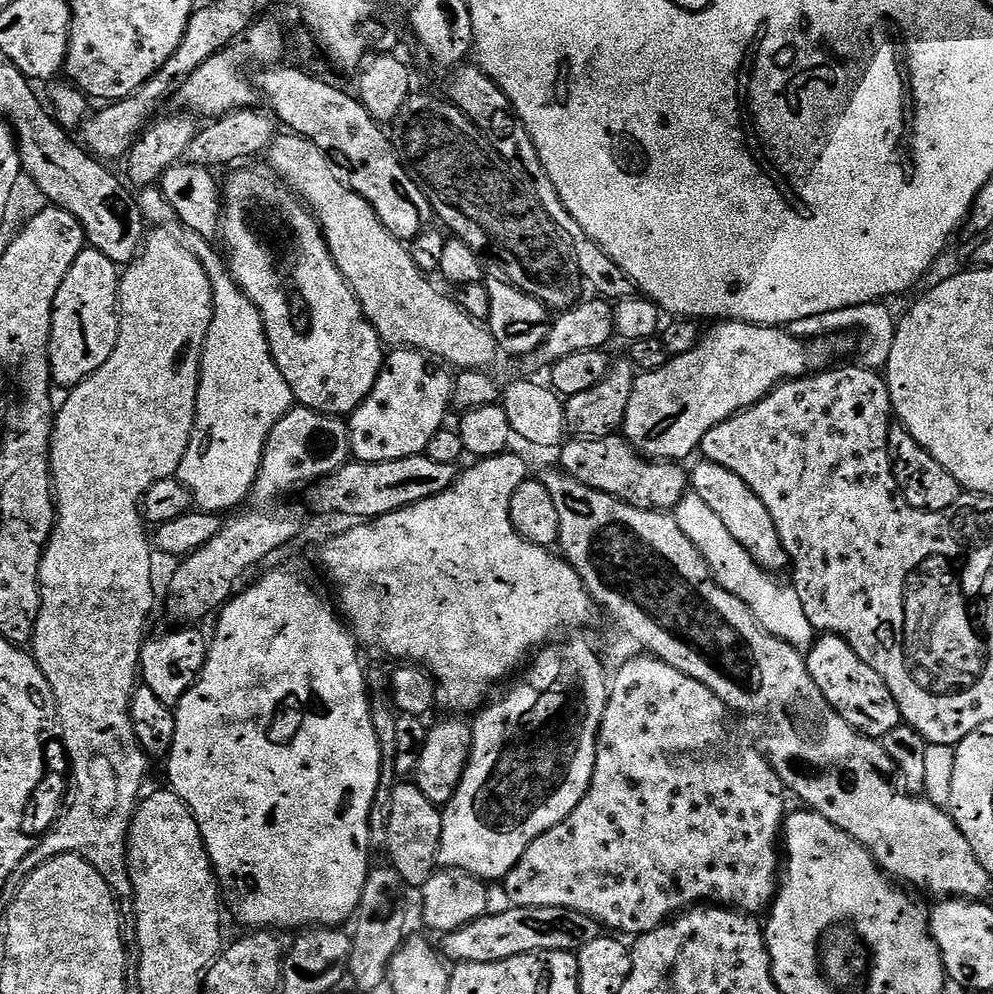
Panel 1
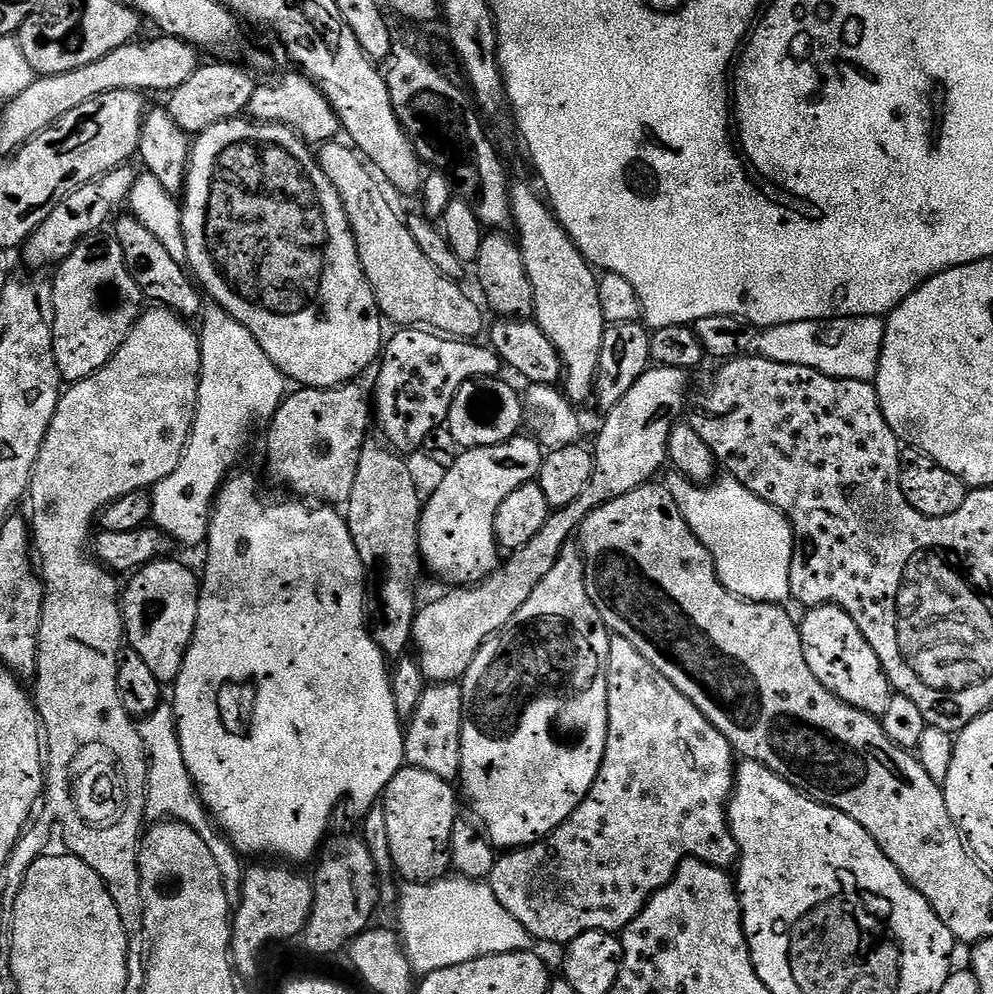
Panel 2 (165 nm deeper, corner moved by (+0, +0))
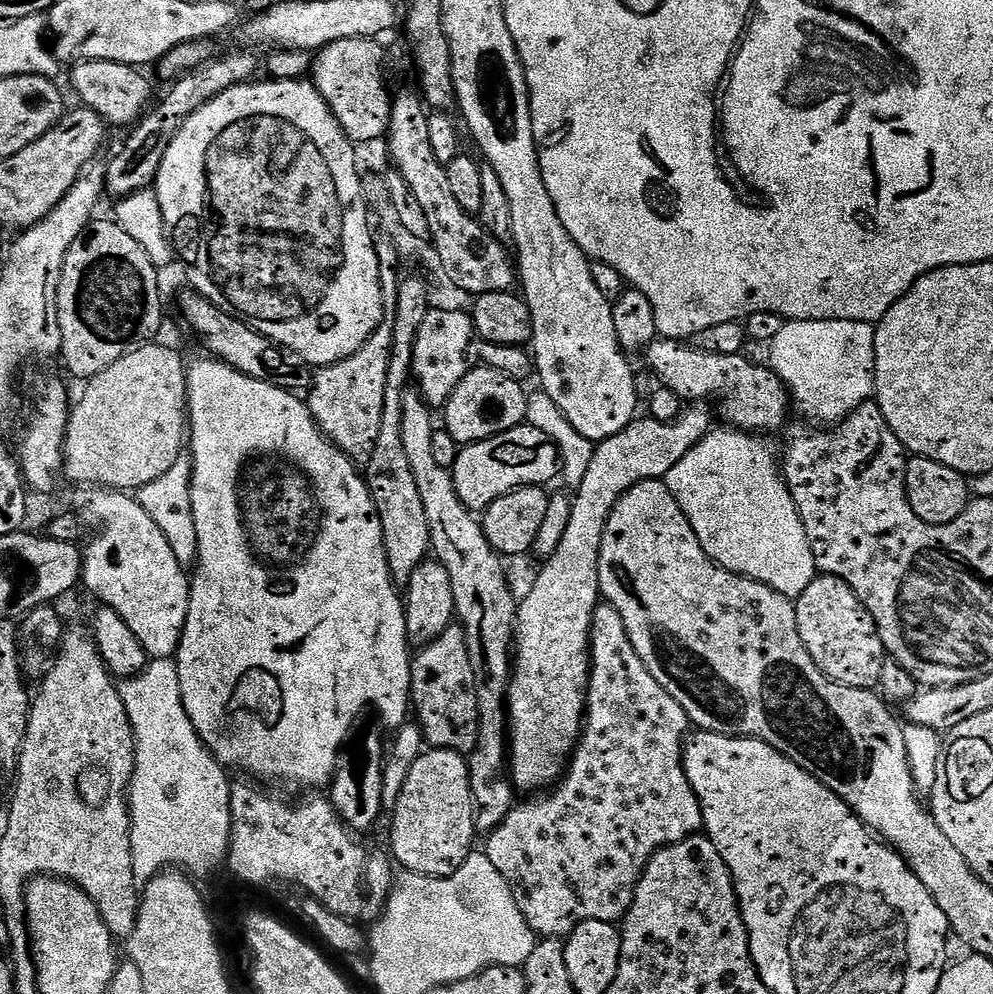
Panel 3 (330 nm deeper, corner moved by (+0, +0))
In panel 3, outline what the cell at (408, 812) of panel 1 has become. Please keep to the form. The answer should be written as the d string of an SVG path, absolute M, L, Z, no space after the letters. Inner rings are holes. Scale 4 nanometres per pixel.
M429 747L421 752L390 816L391 855L399 867L400 864L404 867L405 873L414 876L452 876L473 855L472 843L478 840L467 759L461 753L445 748Z

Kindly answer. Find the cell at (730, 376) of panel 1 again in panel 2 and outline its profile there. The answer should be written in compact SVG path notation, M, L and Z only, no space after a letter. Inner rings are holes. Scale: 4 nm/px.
M649 367L642 378L630 386L626 398L622 398L618 406L607 409L605 416L608 417L596 436L592 477L586 490L582 490L582 494L565 508L555 509L549 514L546 526L542 526L539 534L526 547L511 553L508 561L505 564L503 561L487 579L471 586L453 587L445 596L430 601L417 611L412 638L425 681L432 684L463 681L478 650L494 633L505 628L518 610L522 610L538 582L550 574L560 552L569 547L571 540L568 539L571 536L573 539L581 522L594 509L614 498L622 498L622 494L630 494L630 490L640 488L655 477L652 475L668 460L670 434L674 426L681 423L683 416L680 415L683 412L685 415L686 401L690 396L688 379L689 373L682 370Z

